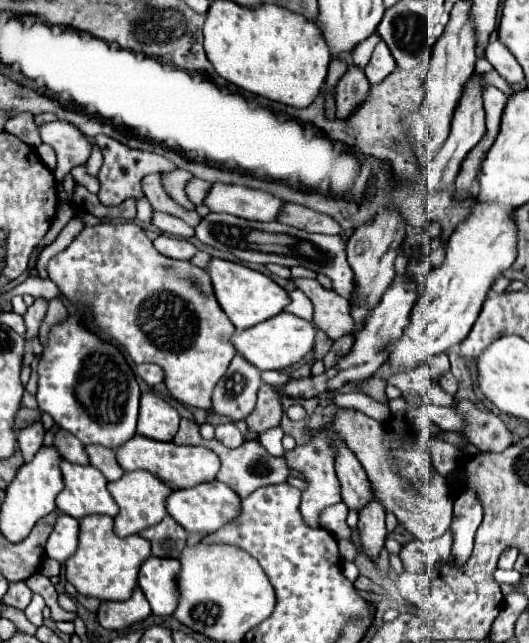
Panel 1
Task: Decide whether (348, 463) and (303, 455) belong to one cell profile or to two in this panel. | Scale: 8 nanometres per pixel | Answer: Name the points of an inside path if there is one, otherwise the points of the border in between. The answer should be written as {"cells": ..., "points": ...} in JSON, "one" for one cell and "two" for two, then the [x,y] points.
{"cells":"two","points":[[330,432],[331,435],[333,435],[334,437],[333,445],[335,445],[335,447],[337,448],[335,471],[338,480],[340,481],[342,501]]}

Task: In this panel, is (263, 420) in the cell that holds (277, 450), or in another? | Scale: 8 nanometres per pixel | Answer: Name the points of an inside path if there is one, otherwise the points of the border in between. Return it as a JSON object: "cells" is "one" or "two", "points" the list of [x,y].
{"cells":"two","points":[[259,441],[260,436],[264,434],[265,431],[271,430],[273,427],[278,427],[280,425]]}

